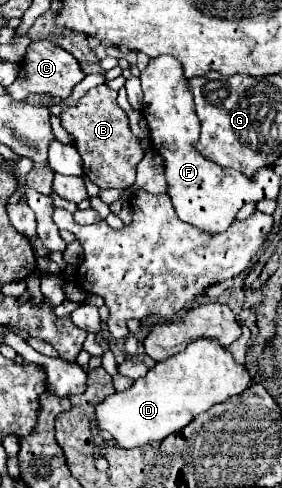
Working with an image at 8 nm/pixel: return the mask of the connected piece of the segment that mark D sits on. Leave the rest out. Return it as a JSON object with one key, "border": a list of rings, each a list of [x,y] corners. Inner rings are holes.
{"border":[[[196,340],[186,346],[184,352],[178,352],[154,368],[146,376],[134,380],[134,384],[124,392],[114,392],[100,404],[96,404],[94,420],[90,422],[94,438],[94,462],[99,471],[106,471],[108,462],[100,452],[106,448],[102,432],[108,432],[114,438],[118,448],[136,448],[150,442],[162,442],[170,434],[176,434],[188,426],[198,414],[210,410],[214,404],[226,402],[230,396],[244,392],[252,384],[250,372],[240,366],[232,354],[222,348],[216,340]]]}

